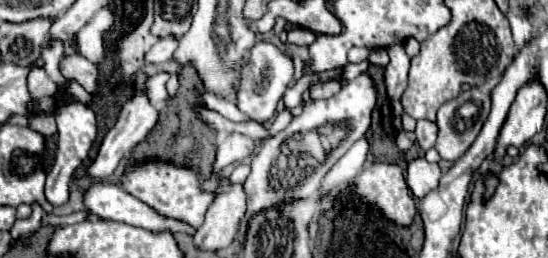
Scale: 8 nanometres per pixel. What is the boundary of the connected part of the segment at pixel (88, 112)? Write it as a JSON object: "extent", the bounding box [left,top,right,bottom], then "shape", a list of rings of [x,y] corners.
{"extent":[46,102,96,206],"shape":[[[70,102],[70,104],[60,106],[56,112],[56,122],[58,122],[58,152],[56,152],[54,166],[50,168],[48,178],[46,178],[46,198],[52,206],[60,206],[68,202],[70,178],[74,170],[82,164],[82,160],[88,156],[92,142],[96,140],[96,116],[92,108],[88,108],[86,104]]]}

